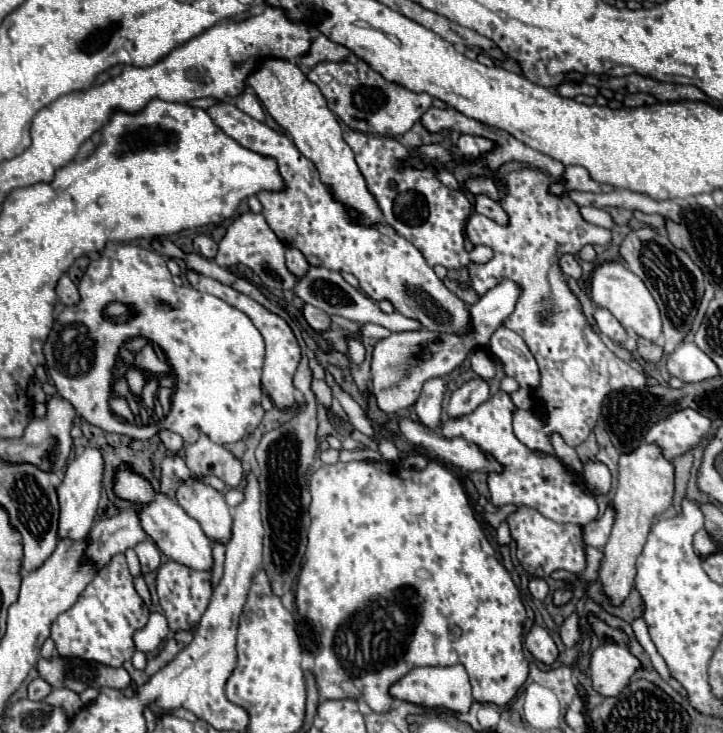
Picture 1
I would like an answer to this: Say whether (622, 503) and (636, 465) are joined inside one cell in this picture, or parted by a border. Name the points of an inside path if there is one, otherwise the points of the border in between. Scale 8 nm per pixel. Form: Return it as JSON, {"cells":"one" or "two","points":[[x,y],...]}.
{"cells":"one","points":[[641,487]]}

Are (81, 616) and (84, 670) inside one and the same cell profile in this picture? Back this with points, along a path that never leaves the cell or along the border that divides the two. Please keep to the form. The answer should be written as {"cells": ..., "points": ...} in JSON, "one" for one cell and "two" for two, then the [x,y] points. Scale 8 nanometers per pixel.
{"cells":"two","points":[[56,652],[59,652],[61,657],[80,657],[81,659],[96,661],[101,663],[101,665],[108,665],[109,667],[117,668],[123,666]]}

